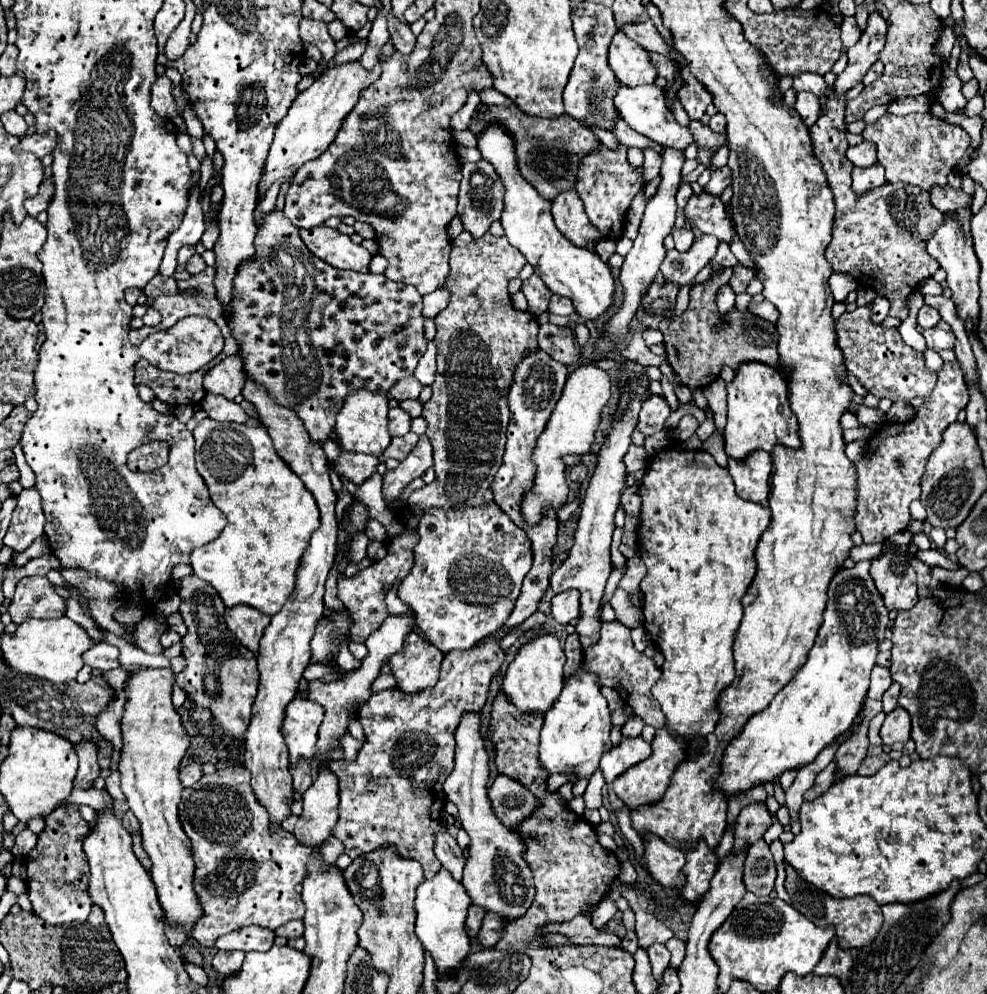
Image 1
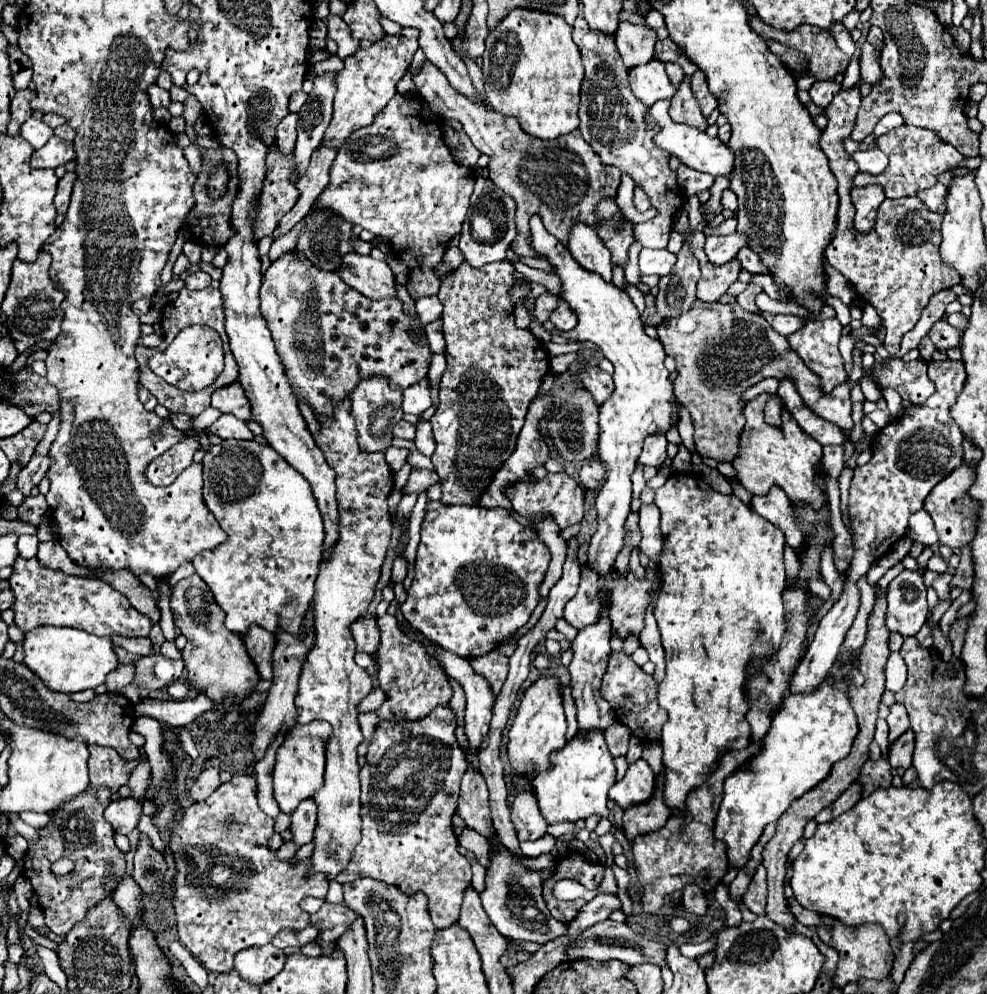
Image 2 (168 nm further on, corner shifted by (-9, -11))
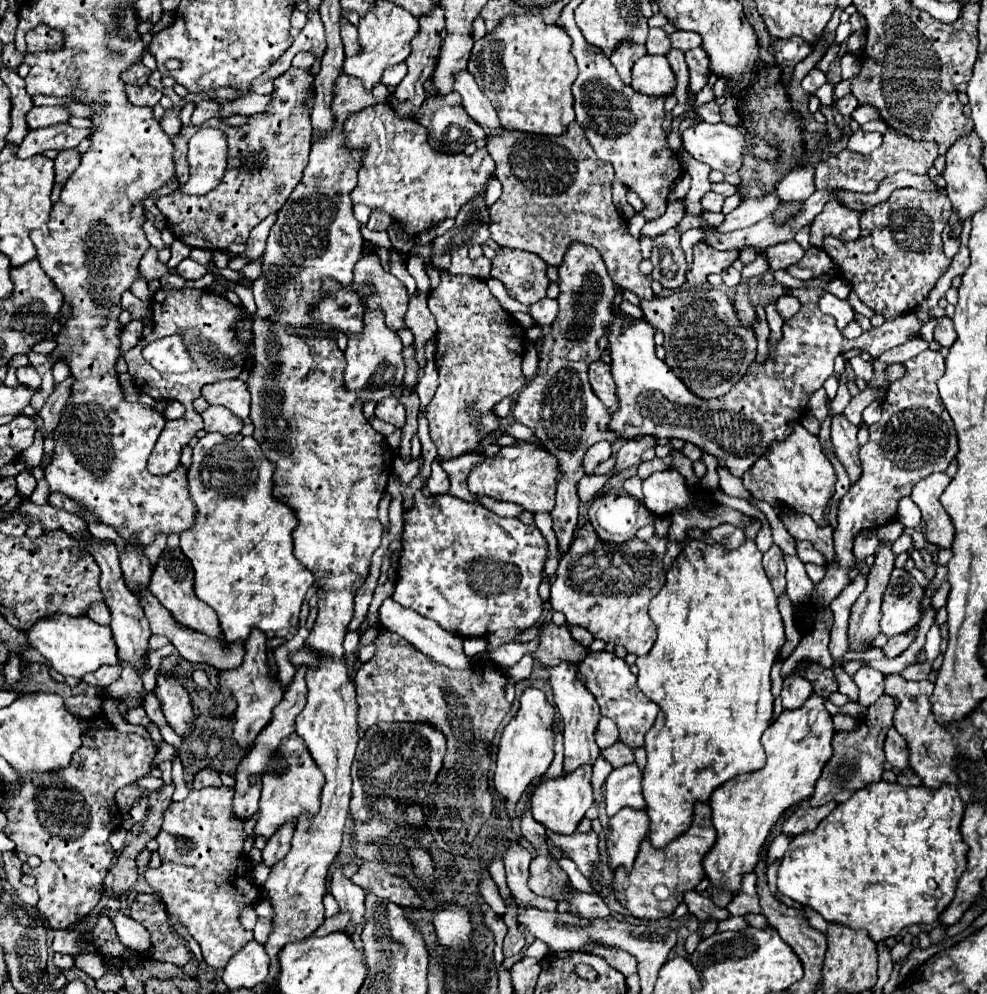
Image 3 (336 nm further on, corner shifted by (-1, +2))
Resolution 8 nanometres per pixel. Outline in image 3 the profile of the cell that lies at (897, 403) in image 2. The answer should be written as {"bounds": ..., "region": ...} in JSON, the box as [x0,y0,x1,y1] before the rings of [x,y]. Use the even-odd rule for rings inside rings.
{"bounds":[850,358,874,382],"region":[[[850,358],[850,366],[854,370],[854,374],[866,382],[870,382],[874,378],[874,366],[872,362],[866,362],[862,358]]]}

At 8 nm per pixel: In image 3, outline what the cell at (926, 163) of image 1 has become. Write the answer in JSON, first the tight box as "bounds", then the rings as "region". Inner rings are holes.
{"bounds":[816,126,938,192],"region":[[[888,126],[888,130],[884,132],[882,146],[874,150],[872,154],[864,156],[850,152],[846,148],[837,154],[828,156],[824,162],[818,162],[816,164],[816,190],[842,188],[850,192],[874,192],[878,190],[880,182],[884,182],[888,176],[894,176],[900,170],[908,170],[912,174],[926,174],[936,156],[938,156],[938,144],[926,142],[926,140],[920,140],[920,142],[910,140],[908,136]],[[834,156],[842,162],[834,162]]]}

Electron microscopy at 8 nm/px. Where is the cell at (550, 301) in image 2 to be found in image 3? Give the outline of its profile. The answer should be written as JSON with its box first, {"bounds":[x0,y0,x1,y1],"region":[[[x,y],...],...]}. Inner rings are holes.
{"bounds":[492,248,550,306],"region":[[[500,248],[496,252],[492,260],[492,278],[502,280],[502,284],[510,288],[510,296],[526,306],[546,298],[550,284],[542,258],[532,252],[510,248]]]}

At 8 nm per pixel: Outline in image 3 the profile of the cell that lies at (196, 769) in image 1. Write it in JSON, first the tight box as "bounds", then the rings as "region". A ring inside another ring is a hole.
{"bounds":[194,768,220,788],"region":[[[202,768],[194,776],[194,788],[206,788],[206,786],[220,786],[220,776],[218,770],[214,768]]]}

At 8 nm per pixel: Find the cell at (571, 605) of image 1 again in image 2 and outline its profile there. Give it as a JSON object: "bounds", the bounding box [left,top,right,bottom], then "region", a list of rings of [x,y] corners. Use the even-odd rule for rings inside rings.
{"bounds":[564,565,656,641],"region":[[[582,565],[580,587],[578,587],[578,593],[566,603],[564,619],[580,631],[592,623],[598,623],[602,617],[602,611],[608,609],[608,619],[612,623],[612,635],[618,635],[622,641],[628,635],[640,637],[640,631],[644,629],[644,613],[646,613],[646,607],[650,605],[650,593],[654,589],[656,589],[654,581],[650,581],[648,577],[638,579],[632,571],[628,571],[626,577],[618,569],[614,569],[608,575],[600,575],[588,565]]]}

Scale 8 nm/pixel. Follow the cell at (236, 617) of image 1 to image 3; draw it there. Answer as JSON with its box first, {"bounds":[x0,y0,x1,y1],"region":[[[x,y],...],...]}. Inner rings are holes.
{"bounds":[218,628,282,748],"region":[[[254,628],[254,632],[250,632],[248,640],[244,642],[244,662],[240,668],[234,668],[234,670],[224,670],[220,672],[218,676],[218,684],[220,688],[228,688],[236,702],[238,702],[238,708],[236,708],[236,724],[234,724],[234,738],[238,744],[242,744],[244,748],[246,746],[252,746],[254,738],[258,736],[258,732],[270,722],[272,718],[272,710],[280,704],[282,700],[282,690],[280,690],[280,684],[278,680],[270,680],[268,678],[268,652],[266,652],[266,634],[264,632],[258,632],[258,628]]]}

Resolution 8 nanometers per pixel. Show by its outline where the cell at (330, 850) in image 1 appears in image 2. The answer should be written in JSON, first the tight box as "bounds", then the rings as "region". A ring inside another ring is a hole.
{"bounds":[168,775,328,973],"region":[[[236,775],[232,777],[232,781],[228,783],[222,783],[208,799],[204,801],[198,801],[198,803],[192,803],[190,807],[184,809],[184,815],[176,821],[176,825],[172,827],[170,831],[170,843],[168,843],[168,849],[174,857],[174,863],[176,863],[176,873],[174,873],[174,879],[172,879],[172,887],[170,887],[170,899],[172,899],[172,905],[174,905],[174,913],[176,913],[176,923],[178,923],[178,937],[182,941],[182,945],[194,955],[196,961],[200,961],[208,971],[214,971],[214,973],[230,973],[234,969],[234,955],[242,949],[248,949],[248,947],[262,947],[266,943],[270,943],[274,939],[274,933],[282,931],[282,929],[304,929],[308,927],[308,921],[310,921],[310,915],[304,913],[298,903],[312,895],[312,897],[326,897],[328,893],[328,881],[322,881],[322,877],[314,877],[314,881],[306,881],[304,875],[306,875],[306,865],[310,863],[300,863],[300,865],[290,865],[290,861],[276,861],[276,851],[270,851],[268,849],[268,841],[270,837],[274,835],[274,821],[258,807],[258,801],[256,801],[256,779],[250,777],[250,775]]]}

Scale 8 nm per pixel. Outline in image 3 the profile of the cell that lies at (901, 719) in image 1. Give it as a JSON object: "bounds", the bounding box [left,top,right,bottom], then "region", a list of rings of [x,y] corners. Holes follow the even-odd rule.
{"bounds":[884,728,908,770],"region":[[[890,728],[888,736],[886,736],[884,752],[886,752],[886,760],[888,760],[896,770],[904,770],[904,768],[908,766],[906,742],[904,742],[904,738],[898,734],[896,728]]]}

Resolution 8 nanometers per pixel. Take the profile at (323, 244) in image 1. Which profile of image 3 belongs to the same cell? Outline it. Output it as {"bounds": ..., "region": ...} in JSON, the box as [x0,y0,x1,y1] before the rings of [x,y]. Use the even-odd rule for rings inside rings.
{"bounds":[350,252,408,330],"region":[[[366,252],[354,268],[354,280],[350,290],[368,286],[372,292],[366,296],[368,308],[378,308],[384,312],[384,322],[390,330],[404,328],[404,314],[408,310],[408,294],[404,284],[382,268],[380,256],[376,252]]]}

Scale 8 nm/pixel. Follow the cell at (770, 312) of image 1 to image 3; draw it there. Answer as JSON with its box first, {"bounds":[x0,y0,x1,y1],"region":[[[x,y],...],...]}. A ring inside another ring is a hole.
{"bounds":[776,296,800,320],"region":[[[780,296],[776,300],[776,310],[778,314],[784,318],[784,320],[790,320],[798,310],[800,310],[800,300],[794,298],[794,296]]]}

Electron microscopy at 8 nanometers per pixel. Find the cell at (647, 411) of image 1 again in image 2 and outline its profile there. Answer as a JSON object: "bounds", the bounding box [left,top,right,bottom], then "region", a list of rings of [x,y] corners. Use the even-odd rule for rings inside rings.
{"bounds":[636,435,666,467],"region":[[[652,435],[646,437],[644,441],[644,451],[638,457],[636,465],[652,465],[652,467],[660,467],[666,461],[666,437],[664,435]]]}

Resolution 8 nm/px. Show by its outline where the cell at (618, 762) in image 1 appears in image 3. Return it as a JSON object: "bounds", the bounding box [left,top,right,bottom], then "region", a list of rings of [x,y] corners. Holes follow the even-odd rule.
{"bounds":[606,762,646,816],"region":[[[634,762],[614,768],[606,778],[606,814],[614,816],[624,806],[646,806],[642,796],[642,770]]]}

